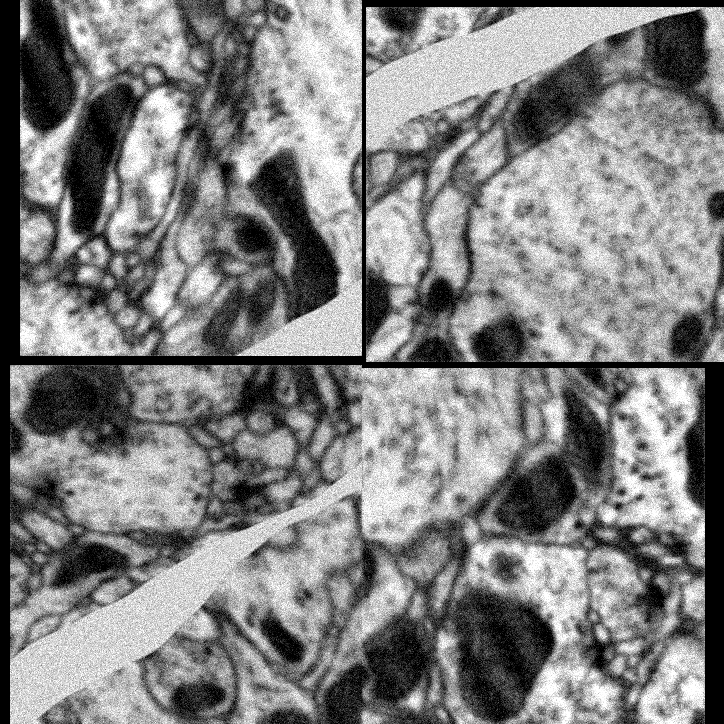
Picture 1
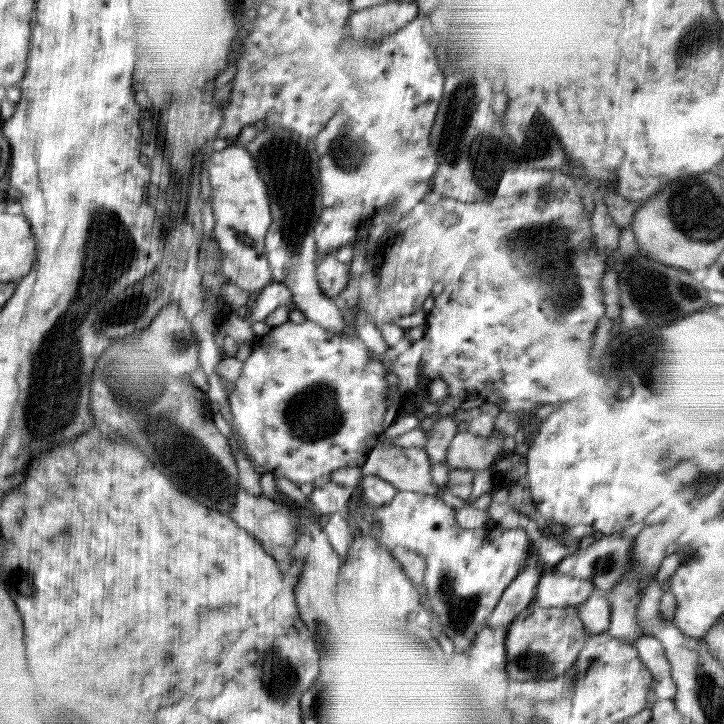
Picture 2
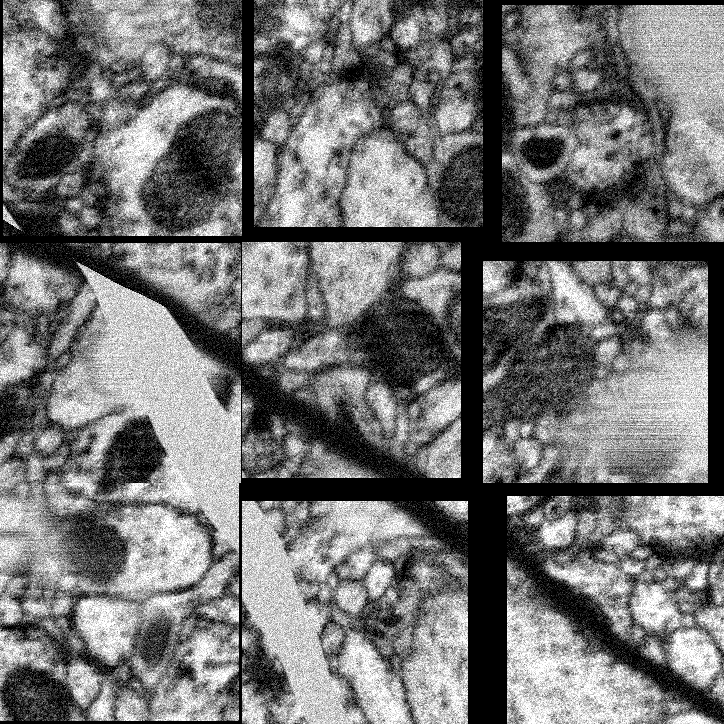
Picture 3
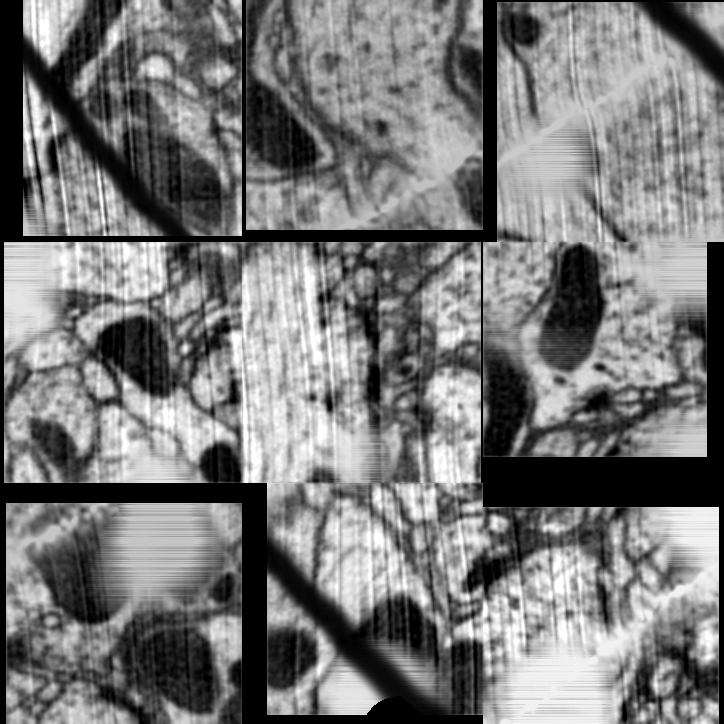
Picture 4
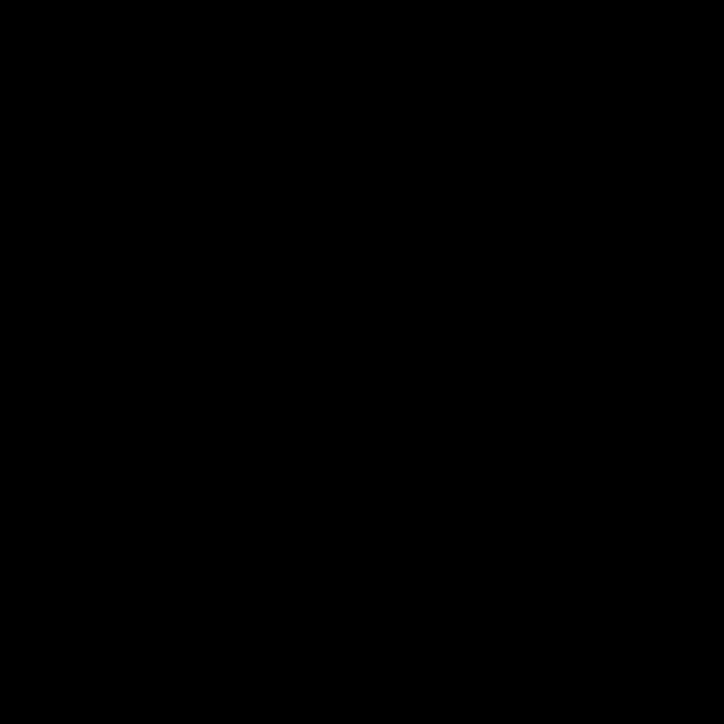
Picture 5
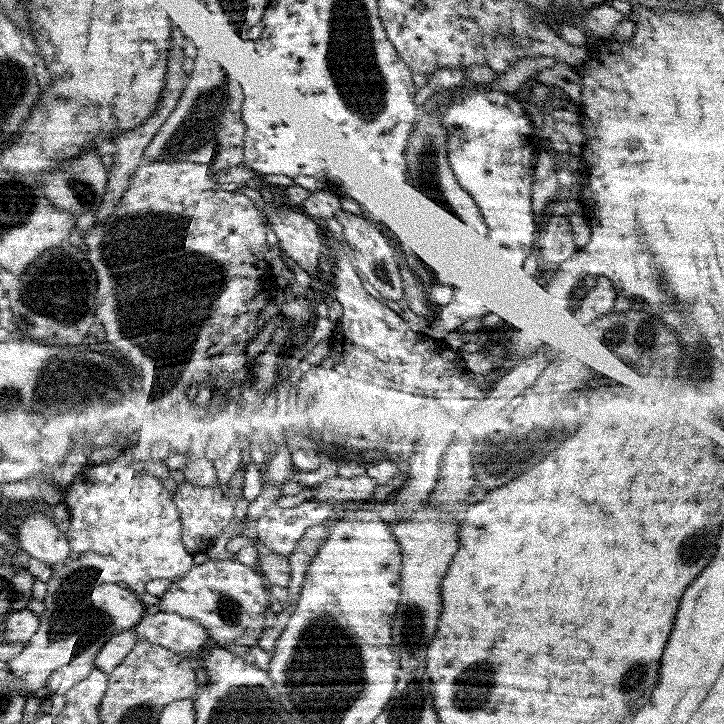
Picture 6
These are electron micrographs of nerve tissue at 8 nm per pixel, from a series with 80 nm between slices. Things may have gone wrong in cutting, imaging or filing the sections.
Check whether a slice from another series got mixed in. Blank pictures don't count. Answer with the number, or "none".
3

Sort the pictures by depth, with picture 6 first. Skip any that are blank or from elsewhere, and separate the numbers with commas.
6, 4, 1, 2

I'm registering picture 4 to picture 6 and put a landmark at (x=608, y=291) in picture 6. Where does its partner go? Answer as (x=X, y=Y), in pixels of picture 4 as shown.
(x=141, y=52)

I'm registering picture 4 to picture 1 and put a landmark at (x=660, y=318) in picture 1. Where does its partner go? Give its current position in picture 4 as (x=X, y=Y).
(x=612, y=149)

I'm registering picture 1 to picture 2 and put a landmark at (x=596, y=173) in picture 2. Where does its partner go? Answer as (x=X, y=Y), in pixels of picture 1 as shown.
(x=453, y=540)

